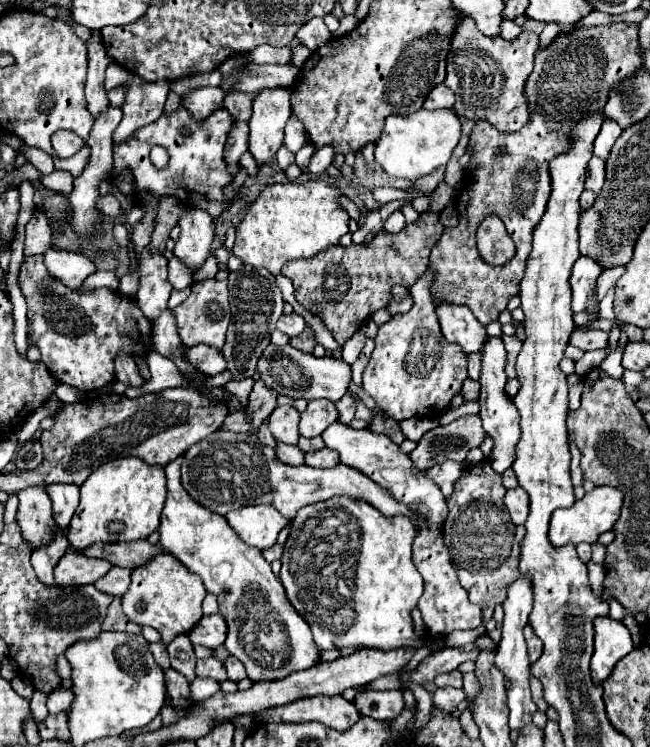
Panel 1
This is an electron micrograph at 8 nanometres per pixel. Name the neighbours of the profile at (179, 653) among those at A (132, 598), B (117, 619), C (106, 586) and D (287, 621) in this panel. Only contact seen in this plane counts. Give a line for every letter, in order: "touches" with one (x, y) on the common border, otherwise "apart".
A: touches (176, 637)
B: apart
C: apart
D: apart

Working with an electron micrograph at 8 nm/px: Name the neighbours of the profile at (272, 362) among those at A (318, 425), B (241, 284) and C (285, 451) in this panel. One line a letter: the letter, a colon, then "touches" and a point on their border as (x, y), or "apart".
A: touches (321, 398)
B: touches (260, 356)
C: apart

